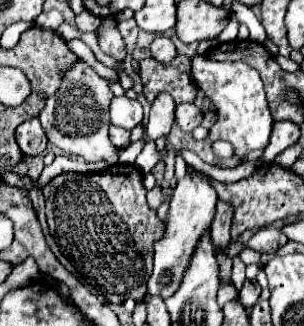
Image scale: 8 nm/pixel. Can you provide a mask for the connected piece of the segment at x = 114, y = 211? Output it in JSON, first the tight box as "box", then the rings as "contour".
{"box":[42,163,164,303],"contour":[[[116,163],[100,173],[58,175],[42,189],[50,235],[62,251],[64,267],[94,295],[100,295],[108,303],[124,303],[126,299],[140,301],[144,297],[152,271],[152,245],[164,231],[164,223],[158,213],[146,205],[146,187],[142,179],[144,177],[138,167]]]}

